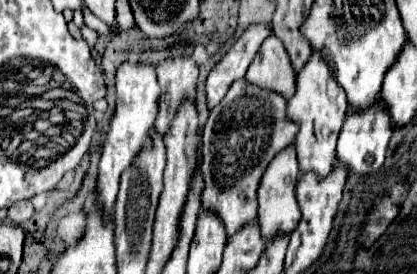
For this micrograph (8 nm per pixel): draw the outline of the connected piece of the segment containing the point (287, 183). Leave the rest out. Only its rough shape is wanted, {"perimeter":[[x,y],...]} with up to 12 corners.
{"perimeter":[[294,146],[264,172],[258,226],[266,242],[300,222]]}

